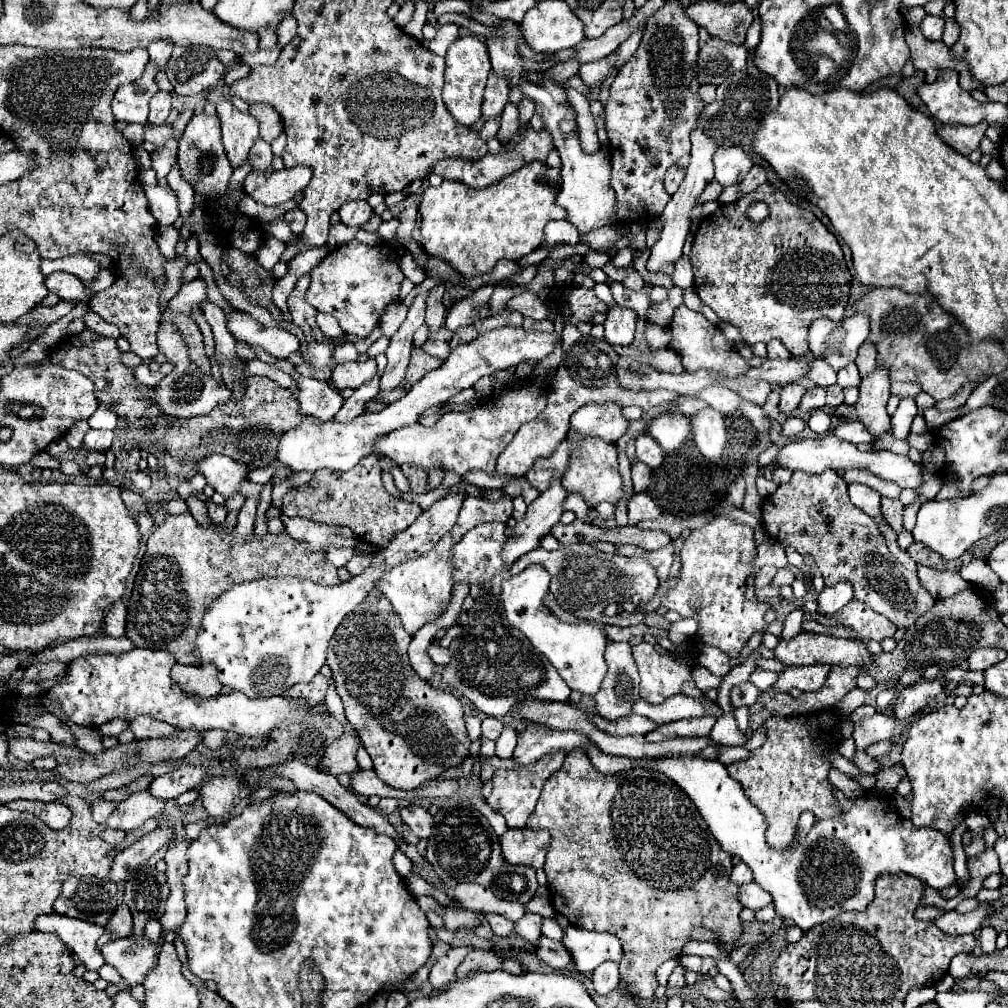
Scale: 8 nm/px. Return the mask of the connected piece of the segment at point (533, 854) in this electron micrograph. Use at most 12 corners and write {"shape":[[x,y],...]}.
{"shape":[[507,830],[503,858],[541,868],[551,836],[545,830]]}

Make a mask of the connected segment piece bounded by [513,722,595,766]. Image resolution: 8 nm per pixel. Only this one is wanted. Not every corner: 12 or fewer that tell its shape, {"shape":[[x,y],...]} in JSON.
{"shape":[[543,722],[519,736],[513,758],[529,766],[551,750],[589,750],[577,730]]}

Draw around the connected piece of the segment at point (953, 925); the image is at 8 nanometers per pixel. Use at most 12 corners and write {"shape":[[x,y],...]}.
{"shape":[[979,904],[967,914],[955,910],[935,920],[953,936],[973,934],[987,926],[993,908]]}

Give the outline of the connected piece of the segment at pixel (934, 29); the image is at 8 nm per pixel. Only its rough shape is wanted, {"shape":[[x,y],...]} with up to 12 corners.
{"shape":[[925,16],[921,32],[929,40],[941,40],[945,20]]}

